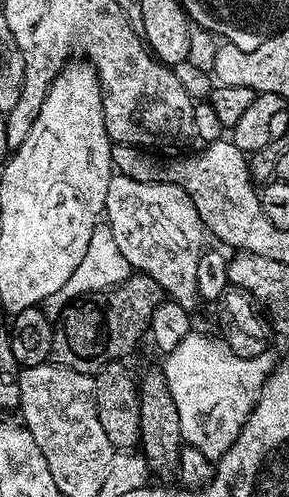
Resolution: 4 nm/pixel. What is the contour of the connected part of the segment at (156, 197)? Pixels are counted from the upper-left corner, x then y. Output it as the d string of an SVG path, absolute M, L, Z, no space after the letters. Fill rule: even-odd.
M116 174L106 190L104 216L106 226L114 234L114 242L118 250L122 250L122 258L126 258L129 266L137 273L154 278L167 299L176 300L183 308L195 309L195 304L198 304L195 279L199 256L206 248L206 229L202 218L198 218L198 210L194 210L194 202L190 202L190 194L178 186L134 182L134 178Z

